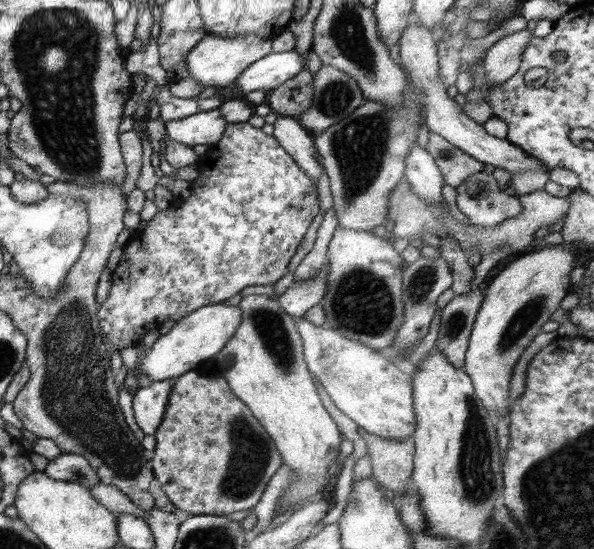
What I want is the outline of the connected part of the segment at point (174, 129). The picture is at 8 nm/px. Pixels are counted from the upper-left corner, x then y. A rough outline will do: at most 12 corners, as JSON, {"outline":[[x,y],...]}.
{"outline":[[218,108],[164,122],[165,140],[215,144],[227,122]]}

